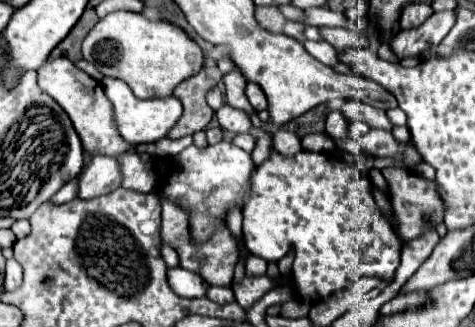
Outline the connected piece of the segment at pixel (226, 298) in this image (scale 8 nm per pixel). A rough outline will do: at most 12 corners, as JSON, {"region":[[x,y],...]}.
{"region":[[212,286],[208,298],[216,304],[234,302],[234,292],[230,288]]}

